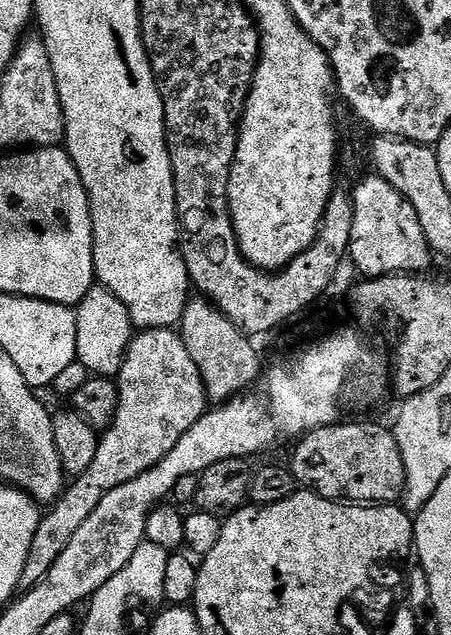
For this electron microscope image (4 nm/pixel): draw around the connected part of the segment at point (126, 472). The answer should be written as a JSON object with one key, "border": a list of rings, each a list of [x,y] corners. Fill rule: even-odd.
{"border":[[[170,327],[144,329],[132,339],[118,374],[118,386],[120,400],[116,416],[112,424],[100,435],[98,453],[94,453],[94,462],[90,469],[75,476],[74,481],[67,484],[64,494],[40,516],[40,524],[34,533],[34,542],[30,545],[30,554],[26,557],[26,569],[22,569],[21,592],[37,587],[42,577],[46,577],[50,569],[54,569],[54,561],[62,557],[62,552],[66,550],[66,545],[70,545],[74,533],[82,529],[86,517],[90,517],[90,513],[98,509],[98,501],[102,501],[102,497],[106,497],[110,489],[118,489],[118,485],[126,485],[126,481],[134,481],[134,477],[146,473],[146,469],[154,469],[154,465],[158,465],[158,461],[162,461],[166,453],[170,453],[170,449],[178,445],[178,441],[182,441],[183,435],[210,407],[204,382],[198,373],[198,365],[194,365],[194,357],[190,357],[179,330]]]}

